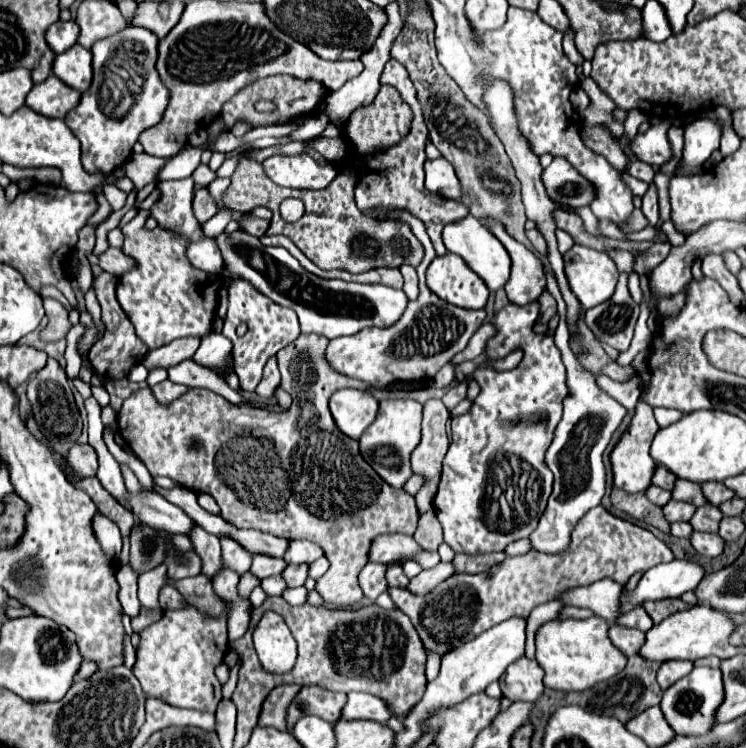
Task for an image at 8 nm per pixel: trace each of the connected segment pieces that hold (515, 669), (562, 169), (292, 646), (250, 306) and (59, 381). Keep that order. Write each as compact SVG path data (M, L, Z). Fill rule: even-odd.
M521 658L513 662L507 672L499 678L501 680L501 690L503 696L517 702L535 702L539 696L543 696L543 668L537 664L537 660Z
M553 158L553 162L543 170L543 184L547 194L567 206L589 206L595 198L595 188L591 188L589 180L583 180L571 164L563 158Z
M273 612L264 614L253 633L253 643L261 666L271 674L289 672L297 660L297 644L285 620Z
M235 280L229 285L228 296L228 312L223 319L223 336L227 336L235 350L237 350L237 360L235 360L235 374L239 376L239 384L243 390L253 392L261 380L261 372L265 362L275 356L281 348L285 348L287 344L291 344L299 334L299 320L295 316L295 312L291 308L283 308L279 304L275 304L271 298L263 296L261 292L257 292L249 282L245 280ZM239 324L247 324L249 330L243 338L239 338L235 334Z
M49 358L49 360L47 360L47 366L45 366L41 372L37 372L37 374L29 380L27 396L29 396L31 408L33 408L33 416L35 416L35 422L37 422L39 430L41 430L51 442L75 444L75 442L79 440L81 430L83 430L83 422L81 422L79 410L77 410L77 406L75 406L73 392L71 392L71 386L69 386L69 382L67 382L65 370L59 366L57 360Z

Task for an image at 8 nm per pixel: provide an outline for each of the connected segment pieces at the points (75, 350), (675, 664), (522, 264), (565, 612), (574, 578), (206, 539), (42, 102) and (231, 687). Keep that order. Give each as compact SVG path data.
M77 324L77 334L67 334L67 352L65 352L65 358L67 358L67 376L69 378L75 378L79 374L79 368L81 368L81 354L79 354L79 340L83 338L85 334L85 326Z
M669 660L663 662L659 672L657 672L657 682L659 682L661 690L667 690L677 680L687 676L691 670L693 670L693 662L687 662L687 660Z
M489 220L489 228L503 242L503 246L507 248L511 262L513 262L511 278L505 284L505 292L509 296L509 302L513 302L517 306L525 306L529 302L539 300L539 296L547 288L541 260L529 248L525 248L517 240L513 240L499 222Z
M565 606L561 612L559 612L559 620L561 618L589 618L593 612L591 610L585 610L585 608L575 608L575 606Z
M599 504L577 522L573 544L561 554L529 550L523 556L505 558L501 564L495 564L481 574L453 574L427 596L413 596L407 588L389 588L389 596L401 612L411 618L423 646L445 654L507 618L529 616L535 606L553 600L567 588L593 584L601 578L613 578L619 584L627 584L635 572L645 572L671 560L673 552L653 532L613 516L603 504Z
M195 526L191 530L191 536L189 538L193 542L193 550L199 554L201 562L203 562L203 574L211 578L213 574L217 574L223 568L223 564L221 564L219 538L211 536L201 526Z
M49 76L45 82L35 84L31 92L27 94L25 104L33 108L35 112L47 116L47 118L65 118L75 104L79 104L79 90L73 90L71 86L63 84L57 76Z
M239 658L237 664L230 670L230 677L226 684L222 686L222 696L223 699L230 699L233 692L235 691L237 681L238 681L238 672L241 666L242 660Z

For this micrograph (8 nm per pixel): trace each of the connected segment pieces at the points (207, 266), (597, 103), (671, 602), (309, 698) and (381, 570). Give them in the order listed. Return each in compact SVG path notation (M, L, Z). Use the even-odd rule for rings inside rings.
M201 240L201 242L189 244L187 246L187 258L191 260L191 264L195 268L199 268L203 272L215 272L215 274L223 272L221 252L213 240Z
M587 78L581 86L591 98L591 106L583 112L583 122L585 124L605 124L611 130L611 134L619 138L623 134L623 124L615 122L611 116L611 112L615 110L615 104L607 100L607 96L597 88L597 84L591 78Z
M665 598L665 600L657 600L657 602L647 602L647 604L643 604L643 608L651 616L653 624L659 624L663 618L667 618L679 610L687 610L689 606L685 602L681 602L679 598Z
M321 686L301 688L299 694L295 696L295 702L291 702L287 708L287 726L289 726L287 730L291 730L295 720L303 716L319 716L327 722L337 722L345 700L347 700L347 694L329 692Z
M397 560L391 564L379 564L379 562L369 562L361 574L359 574L359 586L365 594L365 598L369 598L371 602L375 602L379 598L379 594L387 592L387 580L385 580L385 572L389 566L399 564Z

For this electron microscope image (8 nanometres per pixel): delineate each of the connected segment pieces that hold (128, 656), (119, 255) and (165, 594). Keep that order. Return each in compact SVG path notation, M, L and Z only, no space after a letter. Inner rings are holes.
M125 634L124 637L124 664L132 668L136 662L136 650L131 644L130 636Z
M109 248L107 252L103 252L99 264L105 272L109 272L115 278L119 278L119 276L123 276L123 272L129 272L131 268L135 268L135 260L131 260L131 256L127 256L121 248Z
M168 584L165 585L165 588L161 588L161 592L159 592L159 602L161 602L161 608L163 608L163 610L175 610L175 608L187 606L187 602L183 600L178 590Z

